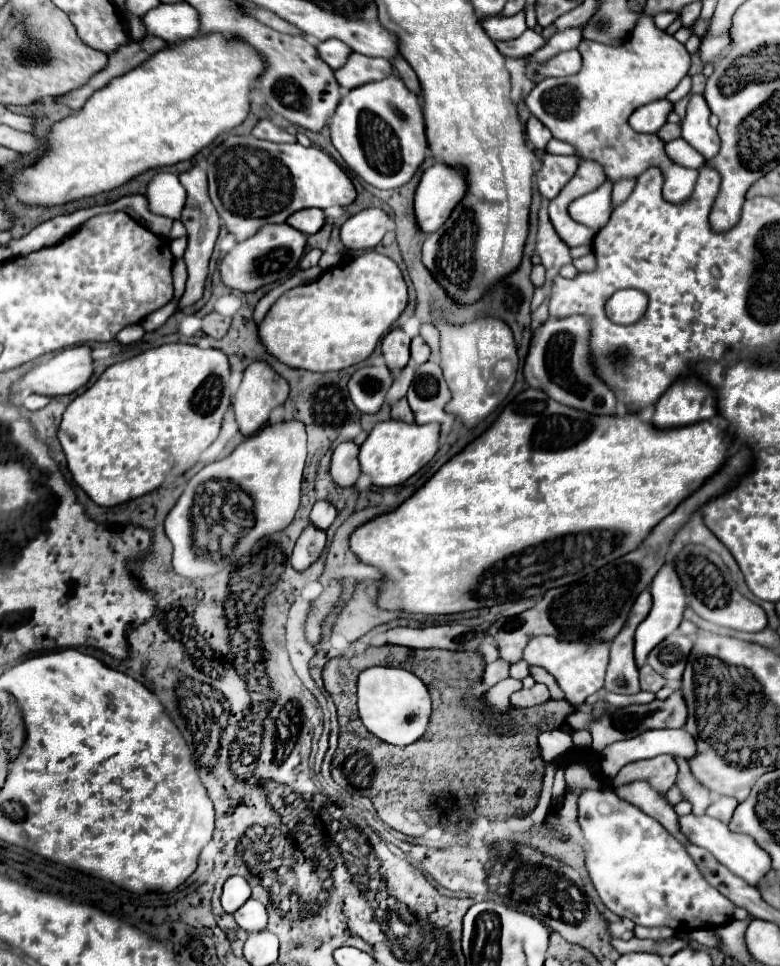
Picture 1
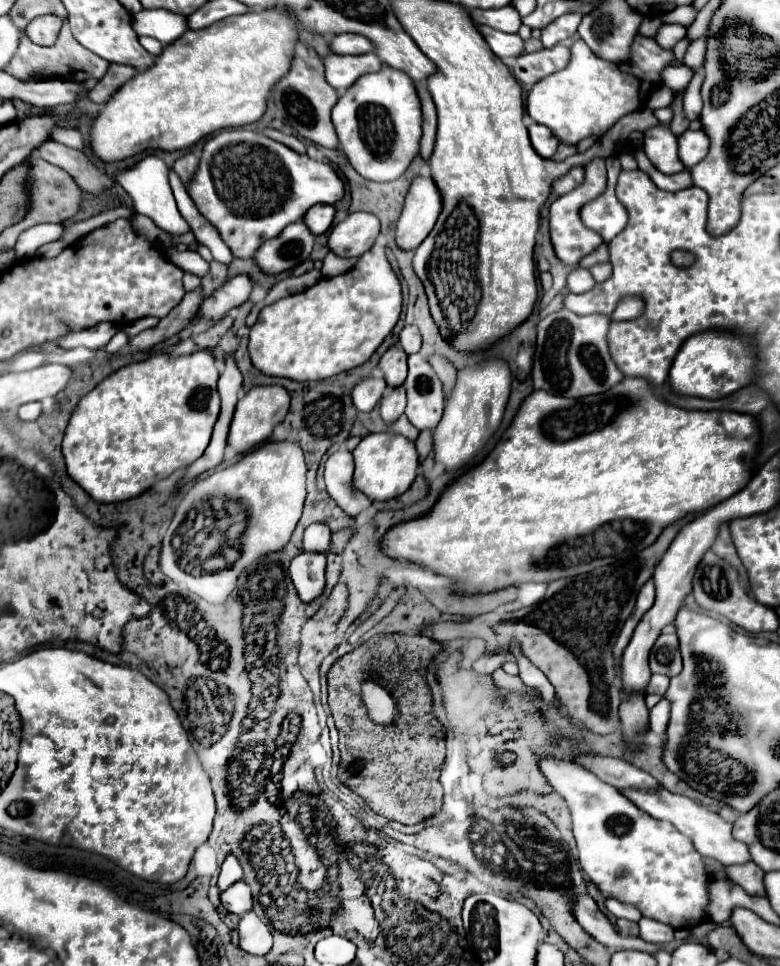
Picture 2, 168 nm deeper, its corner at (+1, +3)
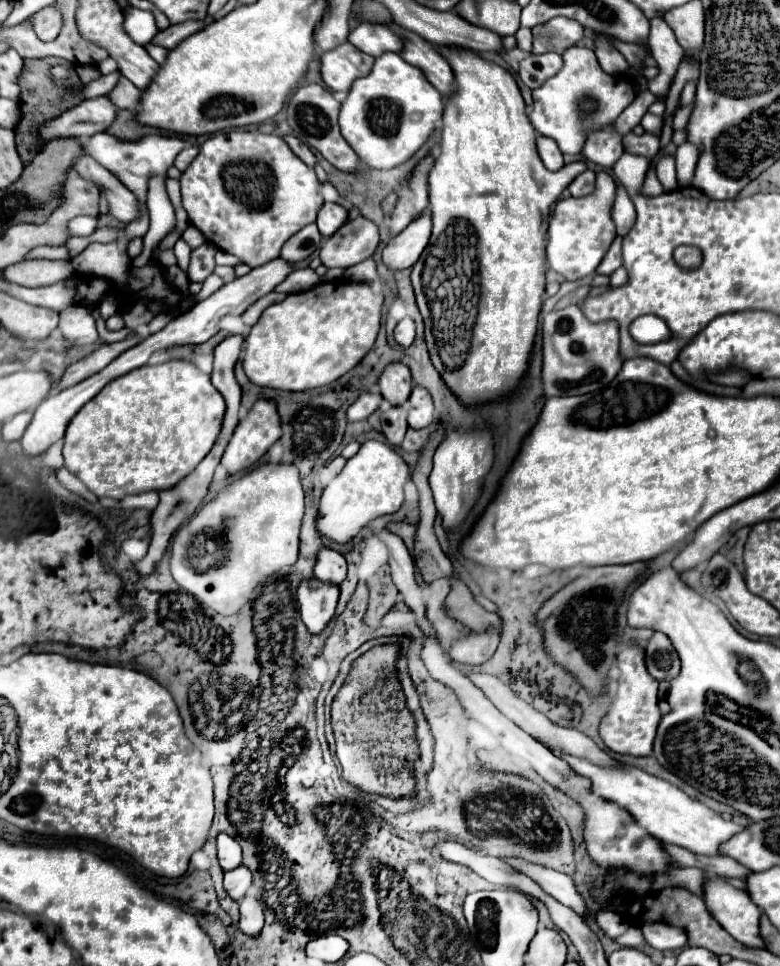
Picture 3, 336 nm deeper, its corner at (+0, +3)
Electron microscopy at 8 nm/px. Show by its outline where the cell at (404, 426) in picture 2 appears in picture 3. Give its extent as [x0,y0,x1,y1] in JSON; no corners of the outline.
[402,426,432,452]

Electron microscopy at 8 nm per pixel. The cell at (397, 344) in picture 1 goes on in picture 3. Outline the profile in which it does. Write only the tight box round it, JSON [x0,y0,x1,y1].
[380,362,414,406]

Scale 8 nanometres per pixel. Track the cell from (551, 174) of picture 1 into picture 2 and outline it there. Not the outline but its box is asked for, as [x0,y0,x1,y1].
[551,166,583,196]

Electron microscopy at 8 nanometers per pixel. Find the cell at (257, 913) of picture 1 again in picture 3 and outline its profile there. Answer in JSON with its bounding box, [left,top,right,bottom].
[224,864,252,900]

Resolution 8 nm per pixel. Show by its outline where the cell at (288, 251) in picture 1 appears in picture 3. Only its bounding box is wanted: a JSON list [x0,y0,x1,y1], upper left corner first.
[280,224,322,264]

